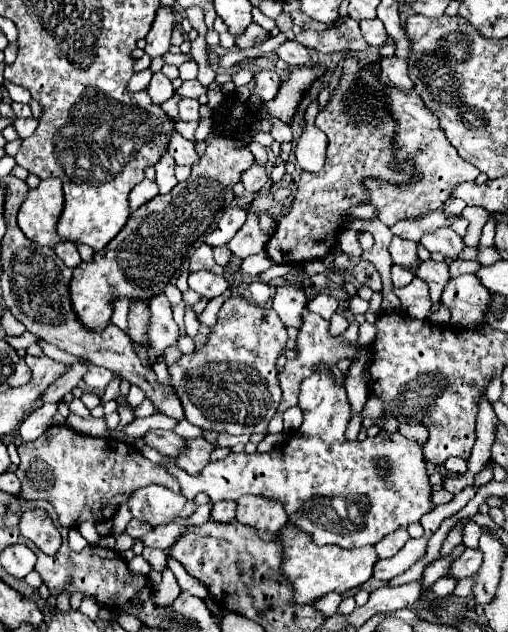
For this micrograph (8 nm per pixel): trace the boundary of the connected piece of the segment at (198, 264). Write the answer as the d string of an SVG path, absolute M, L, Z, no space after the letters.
M200 245L192 255L190 255L190 271L212 271L212 273L218 273L222 275L224 269L220 265L216 265L216 261L212 259L212 247L210 245Z

